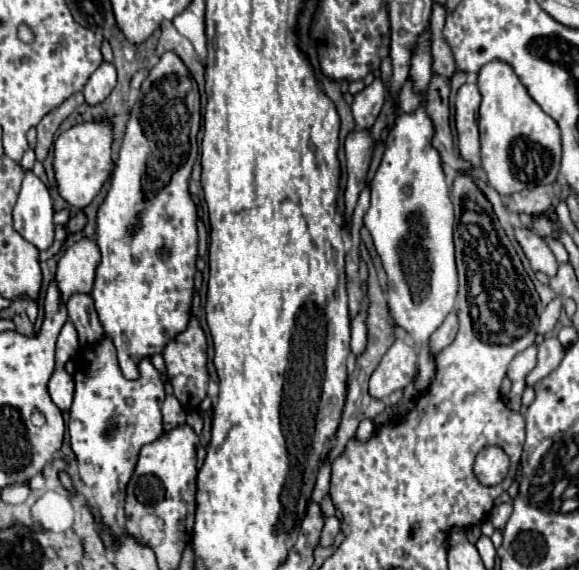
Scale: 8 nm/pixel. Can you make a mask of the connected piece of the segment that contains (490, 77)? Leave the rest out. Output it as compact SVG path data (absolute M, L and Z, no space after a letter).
M501 61L487 63L479 71L479 91L481 91L481 109L479 109L479 133L481 133L481 167L487 173L489 185L501 195L511 195L527 187L551 185L559 173L561 161L561 137L557 123L529 97L527 89L519 83L515 71Z

